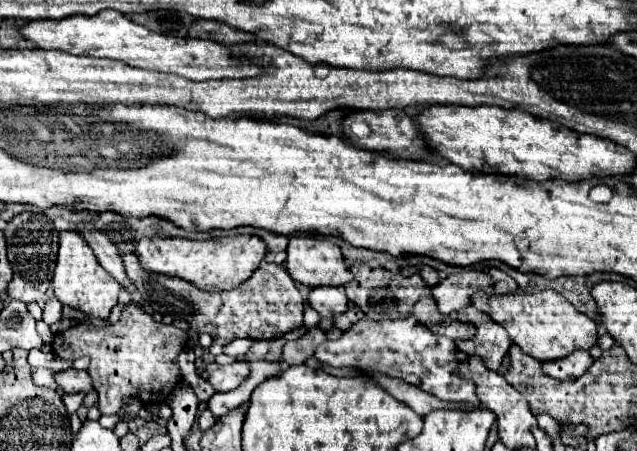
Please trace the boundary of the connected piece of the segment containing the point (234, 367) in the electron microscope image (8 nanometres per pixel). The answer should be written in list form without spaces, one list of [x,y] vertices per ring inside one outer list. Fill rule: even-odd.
[[[235,361],[229,365],[217,365],[209,363],[205,367],[209,373],[209,383],[215,387],[215,391],[233,391],[237,389],[249,375],[249,363],[245,361]]]

